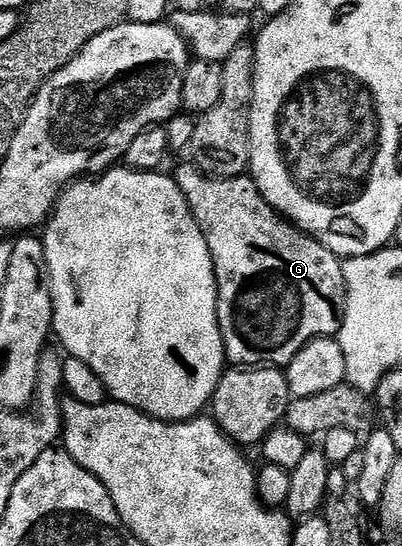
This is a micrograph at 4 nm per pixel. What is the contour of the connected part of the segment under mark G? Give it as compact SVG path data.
M182 163L178 167L176 182L184 193L194 219L202 227L204 237L210 246L214 258L214 272L218 278L218 321L222 324L222 342L226 345L226 357L234 365L288 365L304 349L311 339L337 336L342 330L342 317L346 309L346 278L342 272L343 260L324 244L318 242L313 235L307 235L295 224L287 221L270 206L258 184L250 177L215 177L213 174L201 175L190 163Z

